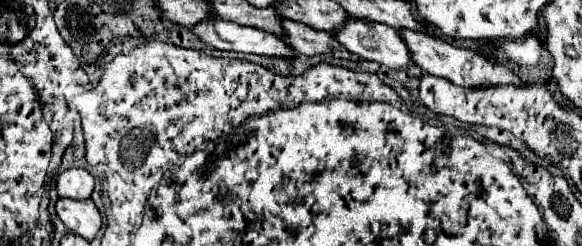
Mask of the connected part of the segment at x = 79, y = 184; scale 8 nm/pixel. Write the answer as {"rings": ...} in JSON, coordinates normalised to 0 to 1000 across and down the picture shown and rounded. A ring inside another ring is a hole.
{"rings":[[[120,683],[100,715],[96,772],[103,805],[155,805],[162,772],[162,724],[148,691]]]}

